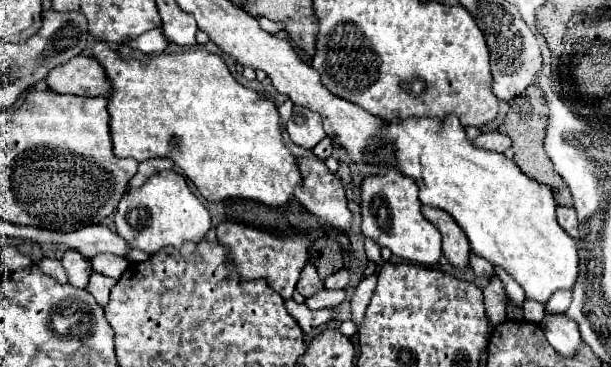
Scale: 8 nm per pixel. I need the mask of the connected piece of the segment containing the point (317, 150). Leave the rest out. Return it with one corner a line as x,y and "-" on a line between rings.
325,137
325,139
321,139
315,147
313,147
313,153
321,159
321,161
325,161
327,157
331,157
331,139
329,137

